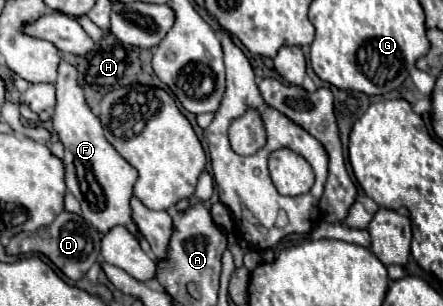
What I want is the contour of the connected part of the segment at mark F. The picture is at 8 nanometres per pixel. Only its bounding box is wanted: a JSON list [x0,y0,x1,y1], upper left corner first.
[53,61,139,237]

